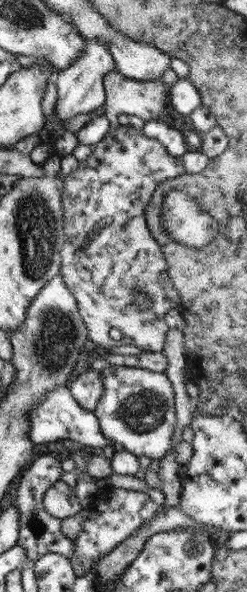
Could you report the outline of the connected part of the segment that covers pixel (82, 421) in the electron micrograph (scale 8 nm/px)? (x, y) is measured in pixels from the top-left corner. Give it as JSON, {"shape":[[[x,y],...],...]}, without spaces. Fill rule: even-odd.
{"shape":[[[66,386],[55,387],[47,391],[45,398],[32,411],[29,411],[28,416],[28,439],[35,445],[40,443],[56,442],[56,440],[70,440],[79,442],[82,445],[92,447],[100,447],[103,449],[108,444],[108,447],[113,447],[114,452],[121,447],[115,443],[106,440],[100,432],[98,419],[93,412],[86,411],[79,407],[71,396],[69,389]]]}

